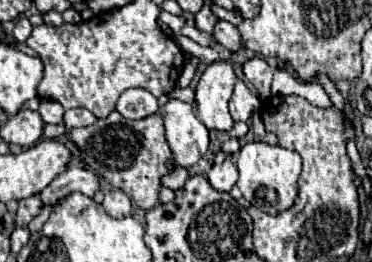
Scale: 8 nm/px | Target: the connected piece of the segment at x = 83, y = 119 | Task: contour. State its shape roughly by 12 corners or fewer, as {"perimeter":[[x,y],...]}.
{"perimeter":[[87,108],[65,112],[65,126],[93,126],[97,116]]}

